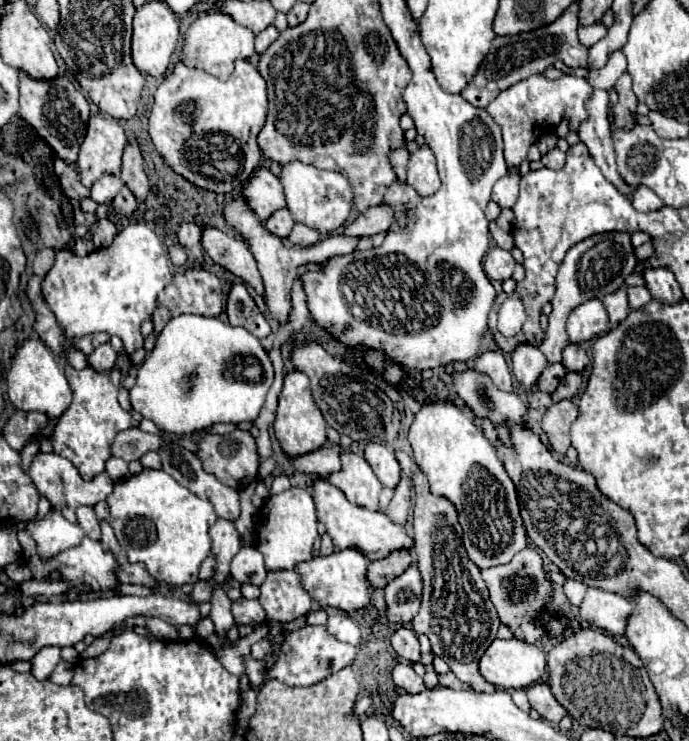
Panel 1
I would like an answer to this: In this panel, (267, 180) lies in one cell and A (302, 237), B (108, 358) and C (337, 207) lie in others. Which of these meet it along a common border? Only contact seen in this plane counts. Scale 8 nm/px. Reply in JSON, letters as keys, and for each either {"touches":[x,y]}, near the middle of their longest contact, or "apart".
{"A":"apart","B":"apart","C":{"touches":[283,191]}}

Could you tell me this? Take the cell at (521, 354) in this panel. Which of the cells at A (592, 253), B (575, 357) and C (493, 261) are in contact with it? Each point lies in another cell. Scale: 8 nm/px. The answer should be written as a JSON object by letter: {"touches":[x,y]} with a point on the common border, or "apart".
{"A":{"touches":[543,354]},"B":"apart","C":"apart"}

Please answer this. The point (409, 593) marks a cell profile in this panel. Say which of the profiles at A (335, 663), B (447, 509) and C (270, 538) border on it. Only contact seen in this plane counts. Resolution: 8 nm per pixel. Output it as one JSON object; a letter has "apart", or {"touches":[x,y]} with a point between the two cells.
{"A":"apart","B":{"touches":[421,590]},"C":"apart"}

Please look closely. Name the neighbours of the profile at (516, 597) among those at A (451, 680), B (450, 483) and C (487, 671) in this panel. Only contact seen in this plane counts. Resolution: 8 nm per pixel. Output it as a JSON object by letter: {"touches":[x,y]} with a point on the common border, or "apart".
{"A":"apart","B":{"touches":[505,563]},"C":{"touches":[525,641]}}

